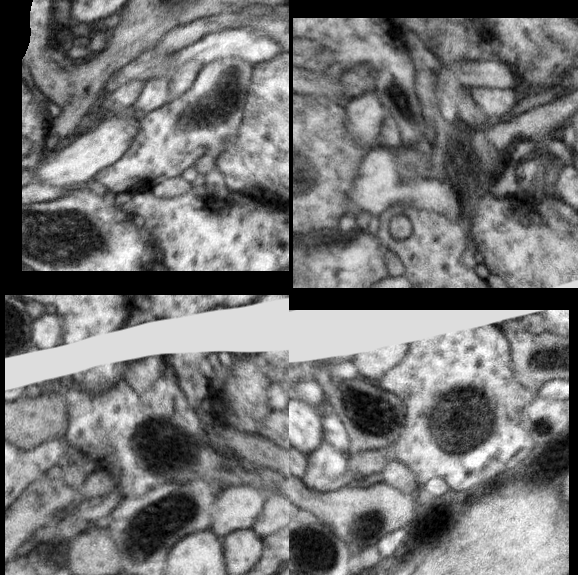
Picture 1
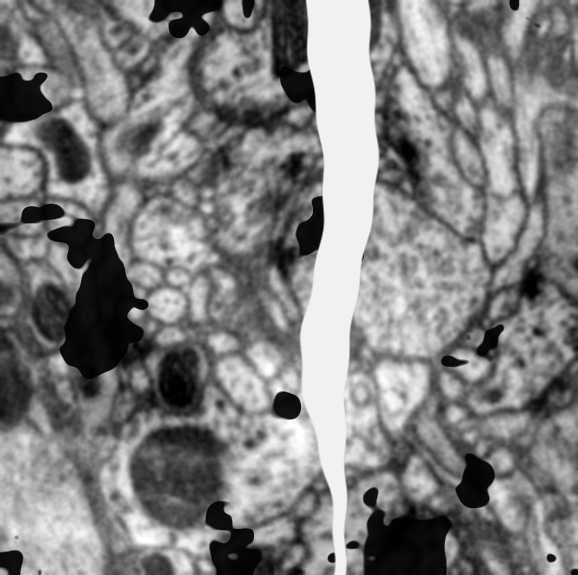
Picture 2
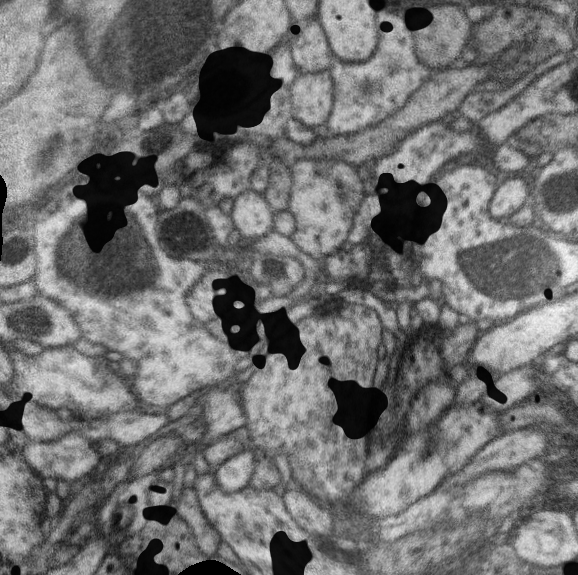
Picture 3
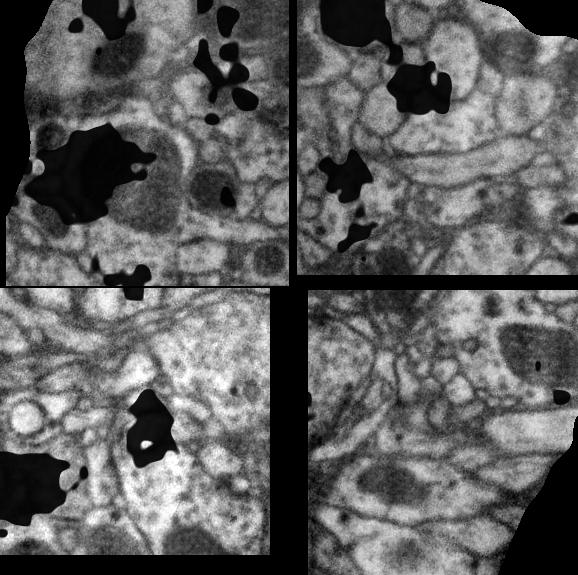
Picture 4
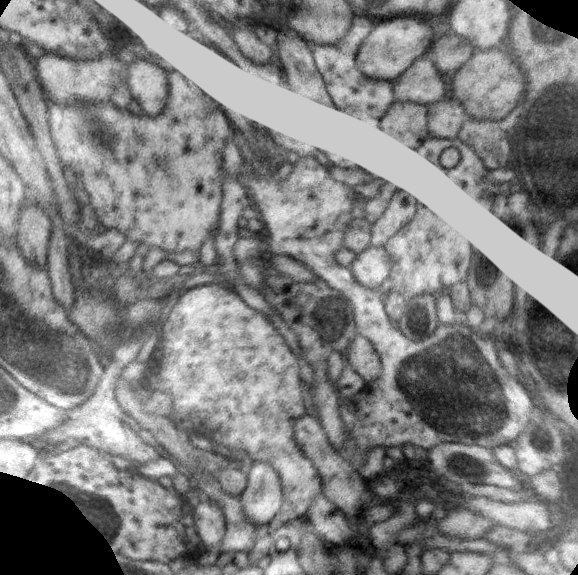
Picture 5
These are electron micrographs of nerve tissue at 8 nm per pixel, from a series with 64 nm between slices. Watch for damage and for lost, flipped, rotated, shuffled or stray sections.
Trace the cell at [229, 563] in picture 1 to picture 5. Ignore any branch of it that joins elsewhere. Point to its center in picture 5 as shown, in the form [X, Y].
[417, 84]

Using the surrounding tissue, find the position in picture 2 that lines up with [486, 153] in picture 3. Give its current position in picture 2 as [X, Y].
[192, 39]

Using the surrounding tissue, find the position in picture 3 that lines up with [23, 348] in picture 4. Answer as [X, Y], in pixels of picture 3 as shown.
[98, 459]

